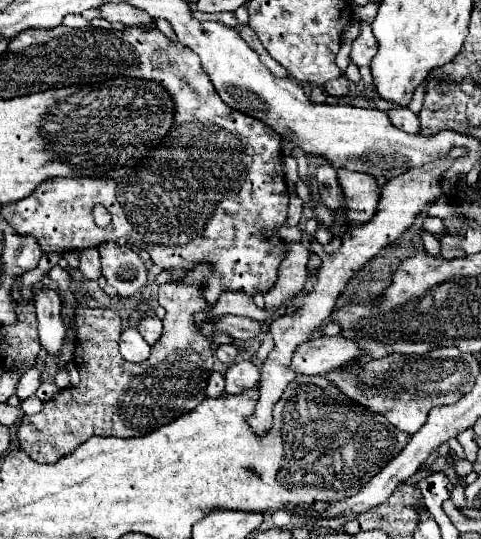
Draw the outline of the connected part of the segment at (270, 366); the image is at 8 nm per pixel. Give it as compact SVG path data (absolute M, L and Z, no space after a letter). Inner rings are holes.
M453 149L451 155L445 157L445 159L437 159L433 163L409 169L407 173L389 179L389 183L381 189L381 199L379 199L379 207L377 207L375 217L369 223L363 223L359 227L351 227L349 231L345 231L345 235L341 237L343 245L341 245L341 249L337 253L329 255L324 252L323 245L316 240L312 241L311 249L322 261L321 269L319 269L319 279L317 279L313 291L307 297L303 297L303 305L299 309L295 309L293 315L281 315L277 319L273 319L271 325L269 325L271 335L275 339L275 349L269 353L267 361L261 367L259 401L257 401L253 417L249 417L249 425L253 427L253 431L257 435L263 435L267 429L271 429L271 409L279 401L279 397L283 395L285 387L297 377L297 373L289 371L289 363L291 363L291 355L293 355L295 347L299 343L307 341L307 337L333 313L335 301L337 301L339 293L345 289L345 283L353 277L353 273L363 269L365 263L379 253L379 249L393 243L407 227L413 225L417 213L425 211L435 199L439 199L443 195L441 187L439 187L439 175L459 155L465 155L465 149Z

